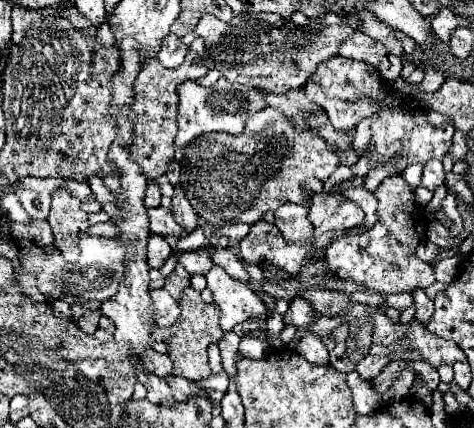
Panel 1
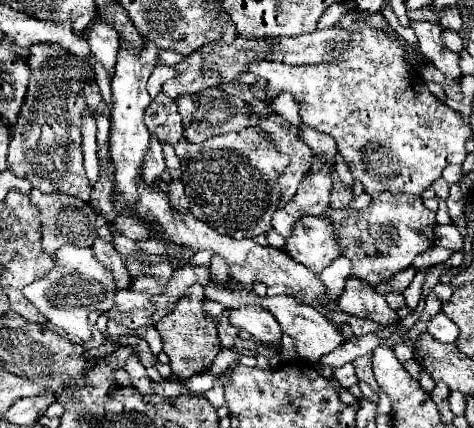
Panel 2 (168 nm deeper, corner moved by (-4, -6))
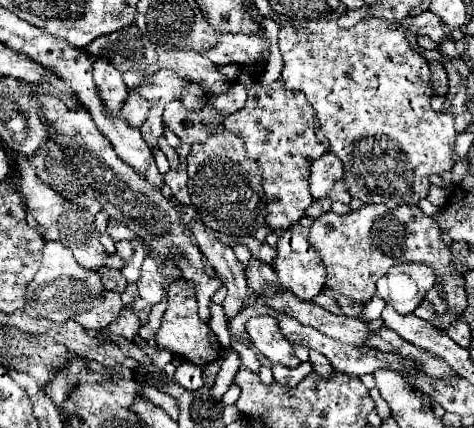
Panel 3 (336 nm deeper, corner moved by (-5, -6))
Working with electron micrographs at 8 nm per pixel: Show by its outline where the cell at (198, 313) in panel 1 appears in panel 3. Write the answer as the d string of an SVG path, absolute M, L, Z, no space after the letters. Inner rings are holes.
M178 280L178 284L170 284L170 288L166 292L166 300L168 300L168 308L162 316L160 330L156 332L156 344L164 346L172 354L176 354L176 356L184 358L186 362L200 366L200 368L214 362L220 356L220 342L218 342L216 334L212 332L212 328L206 322L202 322L198 316L196 288L192 286L192 282Z

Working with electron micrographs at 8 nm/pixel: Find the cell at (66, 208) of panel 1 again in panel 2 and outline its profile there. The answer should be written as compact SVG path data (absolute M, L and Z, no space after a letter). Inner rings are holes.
M31 190L29 194L31 204L39 210L39 220L41 220L41 244L43 248L59 248L63 244L73 244L81 248L91 248L95 238L97 238L97 228L95 220L97 214L91 210L89 204L85 204L81 198L73 198L67 194L43 194L39 190Z

